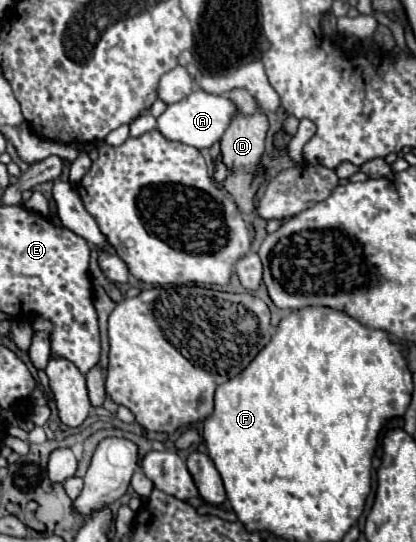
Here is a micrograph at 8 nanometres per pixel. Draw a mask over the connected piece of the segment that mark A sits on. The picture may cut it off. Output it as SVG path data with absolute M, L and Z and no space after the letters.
M195 90L181 102L169 104L169 108L157 118L157 128L167 140L177 140L195 146L197 150L203 150L203 148L211 148L223 136L233 116L237 116L237 106L231 98L209 94L205 90Z

